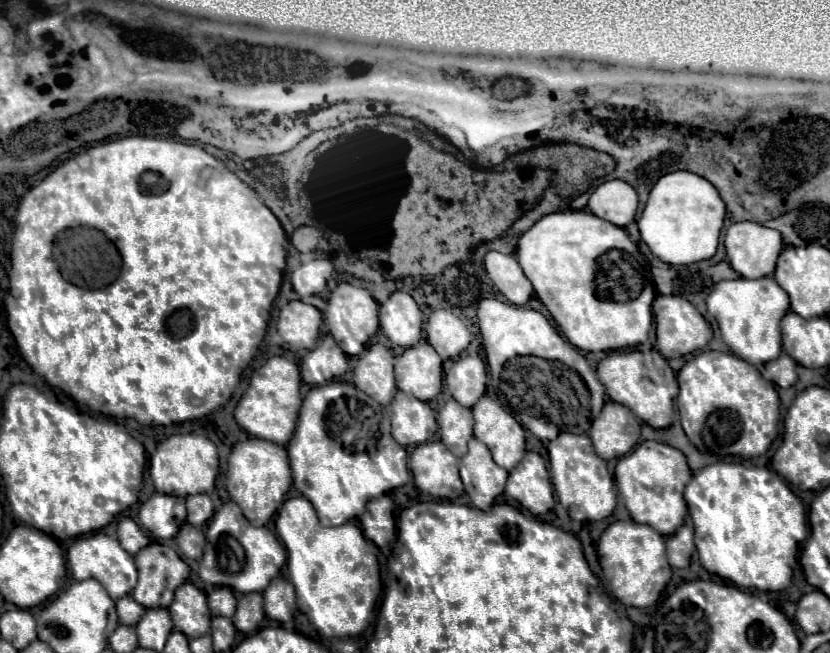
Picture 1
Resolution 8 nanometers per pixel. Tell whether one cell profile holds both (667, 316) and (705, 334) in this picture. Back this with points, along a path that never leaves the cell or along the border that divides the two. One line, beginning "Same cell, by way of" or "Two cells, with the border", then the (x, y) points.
Same cell, by way of (678, 317)

